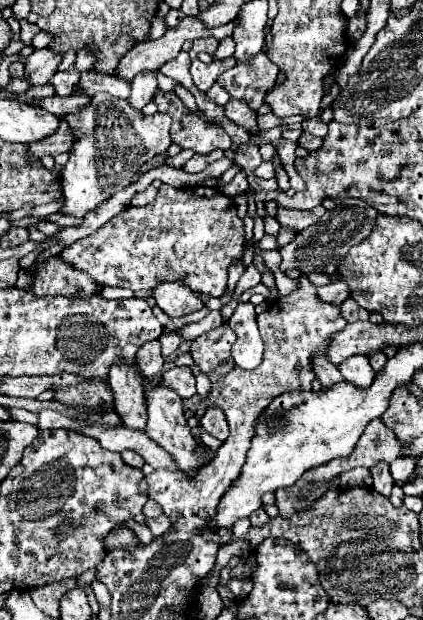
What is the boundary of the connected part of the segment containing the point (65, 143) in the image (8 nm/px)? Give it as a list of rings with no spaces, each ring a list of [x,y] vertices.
[[[61,121],[61,131],[51,135],[51,137],[45,137],[43,141],[35,143],[35,145],[29,145],[29,161],[39,161],[43,155],[53,155],[57,157],[59,153],[65,153],[69,151],[73,145],[73,133],[69,131],[69,125],[65,121]]]

